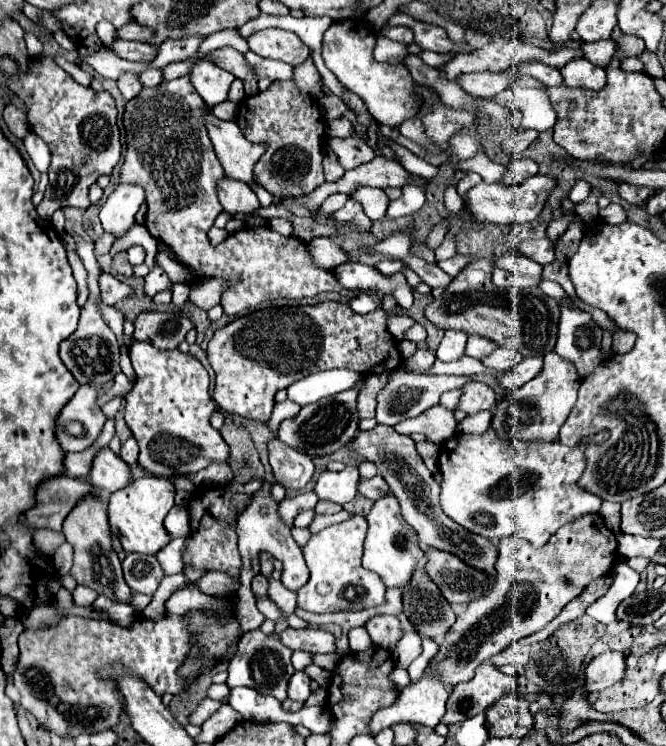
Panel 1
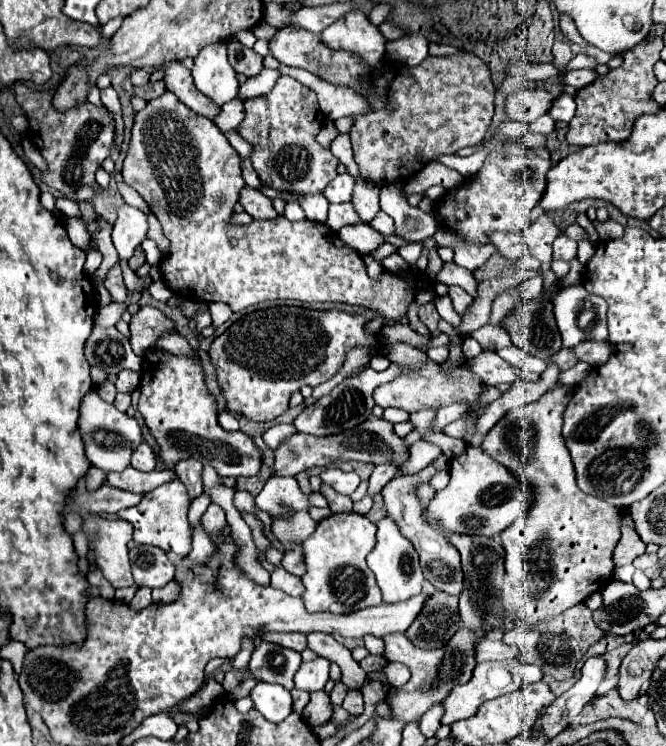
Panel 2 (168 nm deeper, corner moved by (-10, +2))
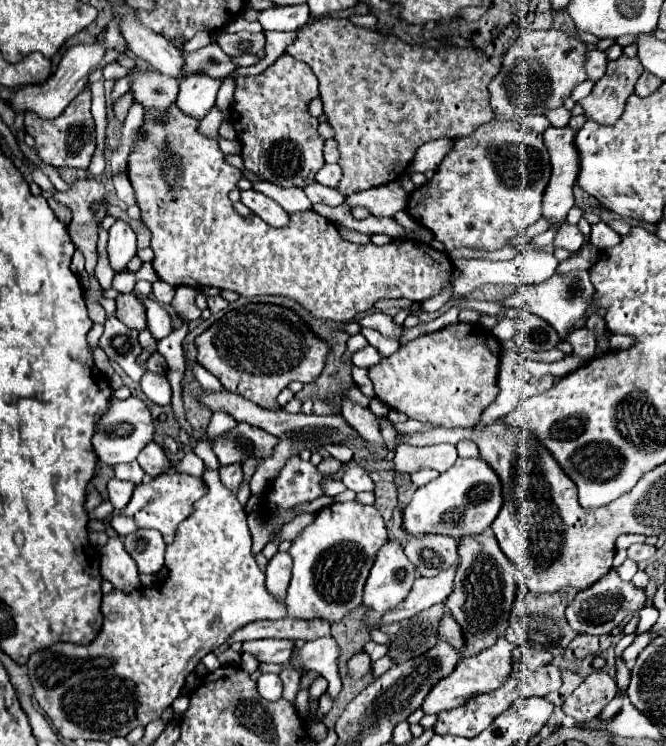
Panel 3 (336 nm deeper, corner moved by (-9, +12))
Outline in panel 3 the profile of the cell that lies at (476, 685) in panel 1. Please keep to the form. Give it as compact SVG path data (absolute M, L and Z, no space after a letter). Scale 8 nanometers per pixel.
M500 638L492 648L482 650L480 654L472 656L472 658L462 658L454 672L442 680L438 680L438 684L430 690L430 696L426 696L426 700L422 702L422 710L424 714L438 714L442 710L450 710L456 706L466 704L472 696L478 694L486 694L496 690L498 686L504 684L504 680L510 676L512 672L512 652L514 652L514 644L510 644L506 638Z

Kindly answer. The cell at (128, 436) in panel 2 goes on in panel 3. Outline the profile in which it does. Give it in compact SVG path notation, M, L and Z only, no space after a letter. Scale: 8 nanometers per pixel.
M130 396L128 400L112 398L108 412L102 416L102 420L98 424L98 432L92 436L92 446L104 464L114 466L114 464L136 460L140 450L146 444L150 444L154 440L154 436L156 436L154 422L152 422L148 406L142 400L138 400L134 396Z

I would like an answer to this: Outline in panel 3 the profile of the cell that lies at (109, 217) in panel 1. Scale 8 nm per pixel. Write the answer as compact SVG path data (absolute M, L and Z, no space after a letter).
M118 220L110 228L110 240L108 240L110 266L114 268L114 272L122 272L134 256L136 256L136 234L126 222Z

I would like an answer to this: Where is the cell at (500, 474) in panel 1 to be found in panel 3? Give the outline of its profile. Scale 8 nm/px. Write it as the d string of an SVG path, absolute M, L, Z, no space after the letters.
M458 458L448 472L440 474L436 480L414 490L410 504L402 512L402 528L412 536L442 534L442 536L452 536L460 540L464 536L480 534L482 530L486 530L498 516L500 508L502 508L502 484L496 472L482 458Z

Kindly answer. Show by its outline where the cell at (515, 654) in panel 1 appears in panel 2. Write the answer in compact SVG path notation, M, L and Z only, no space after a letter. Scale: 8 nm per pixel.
M485 638L481 640L481 644L477 646L477 660L511 660L519 656L519 648L517 646L509 646L503 640L491 640Z

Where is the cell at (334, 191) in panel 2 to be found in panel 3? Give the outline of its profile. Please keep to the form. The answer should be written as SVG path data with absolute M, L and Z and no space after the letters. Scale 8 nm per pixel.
M324 164L316 174L316 182L330 186L330 188L336 188L340 182L340 176L342 176L342 170L338 164Z

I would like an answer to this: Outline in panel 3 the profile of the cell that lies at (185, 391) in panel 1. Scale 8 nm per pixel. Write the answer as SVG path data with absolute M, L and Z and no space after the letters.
M240 422L236 428L222 434L214 444L214 454L222 466L236 464L246 458L266 458L272 456L278 444L276 436L270 436L262 428L254 428L246 422Z

